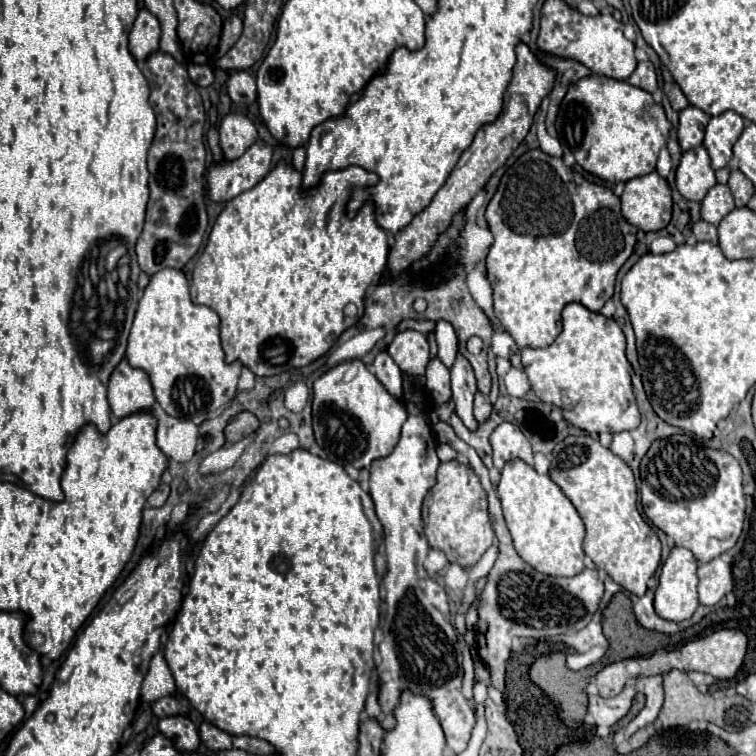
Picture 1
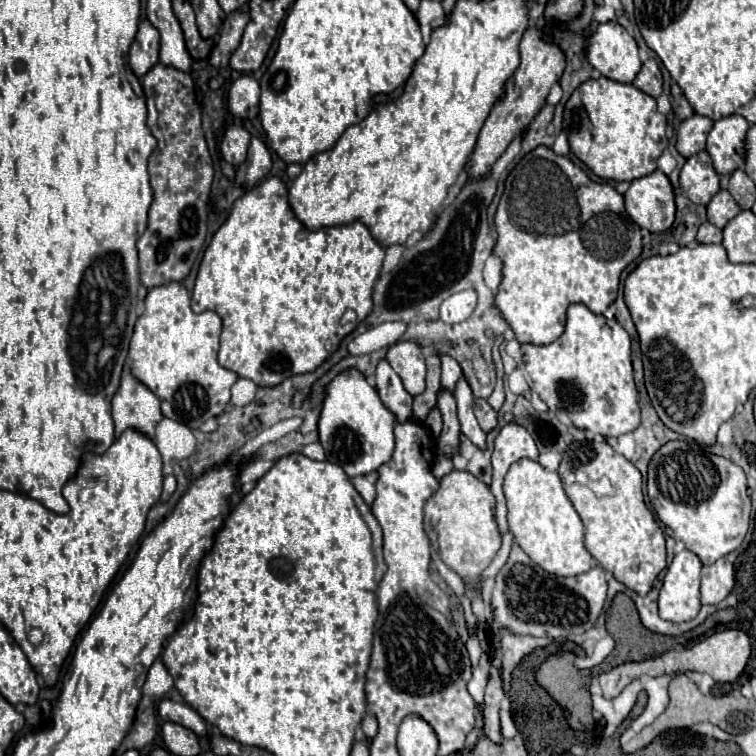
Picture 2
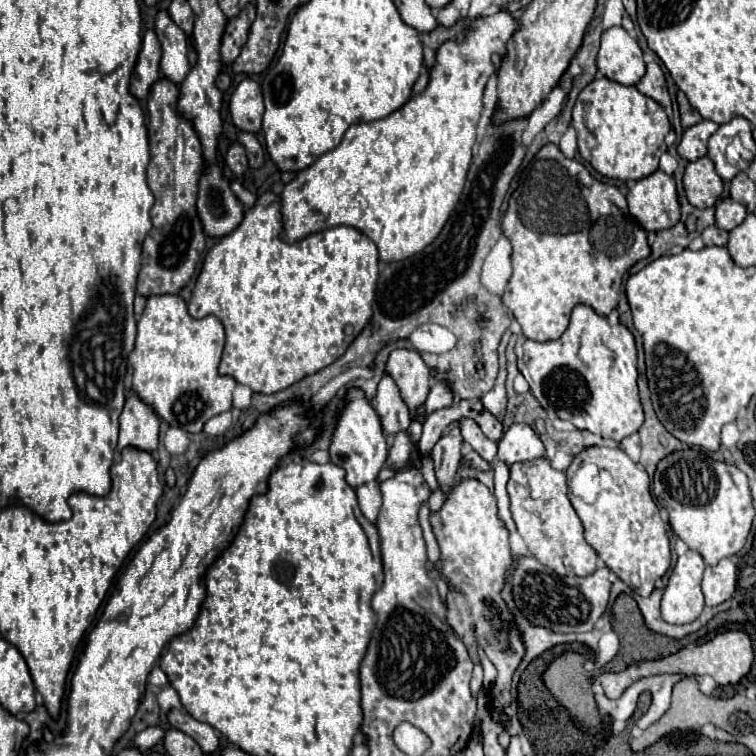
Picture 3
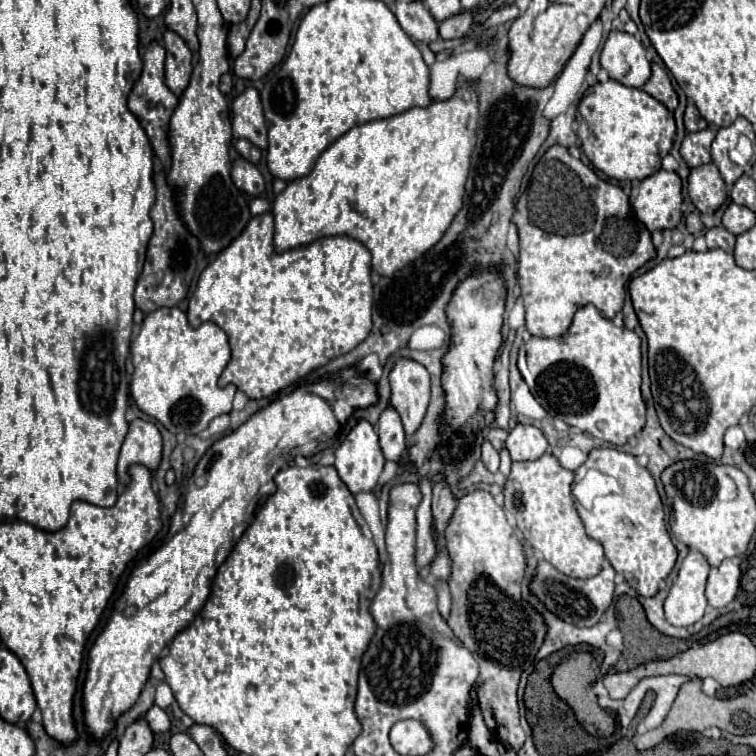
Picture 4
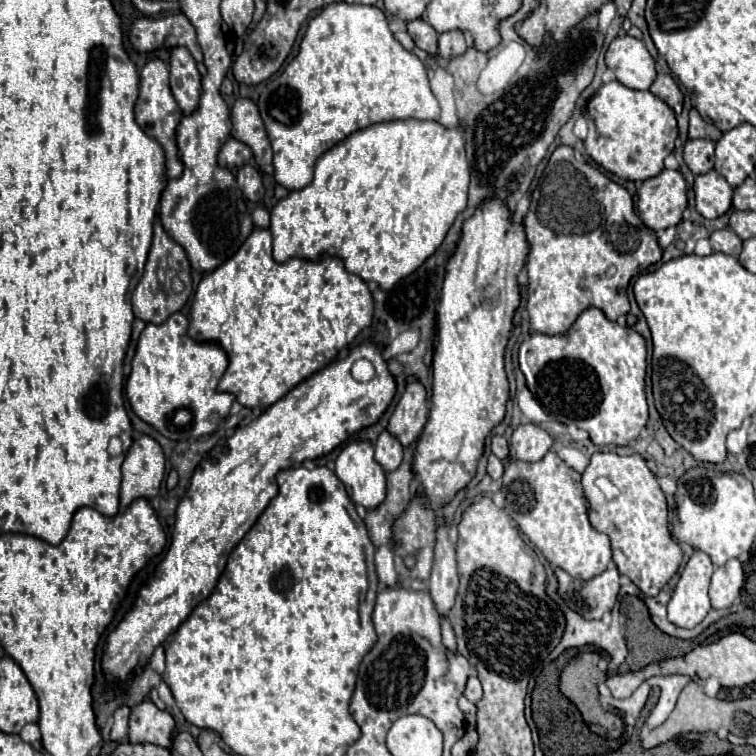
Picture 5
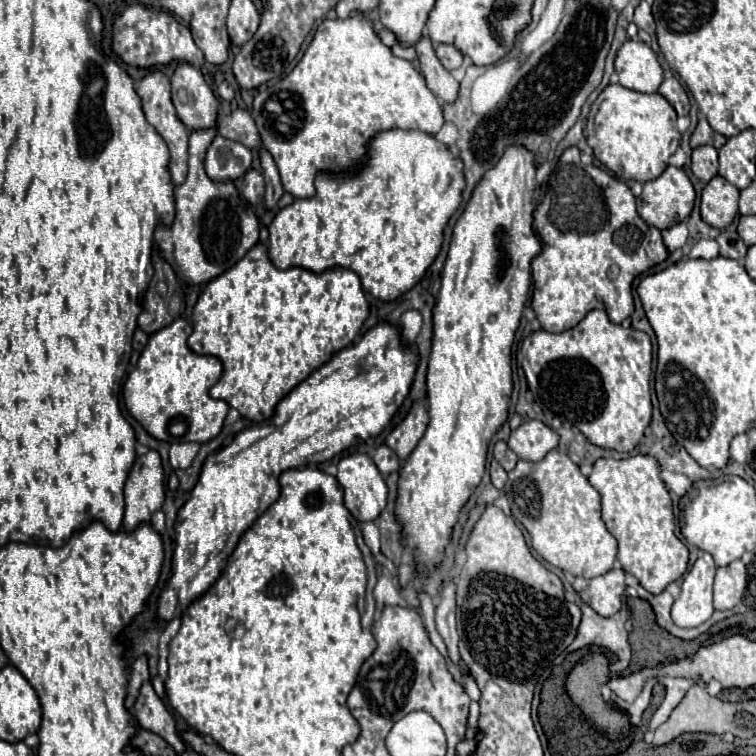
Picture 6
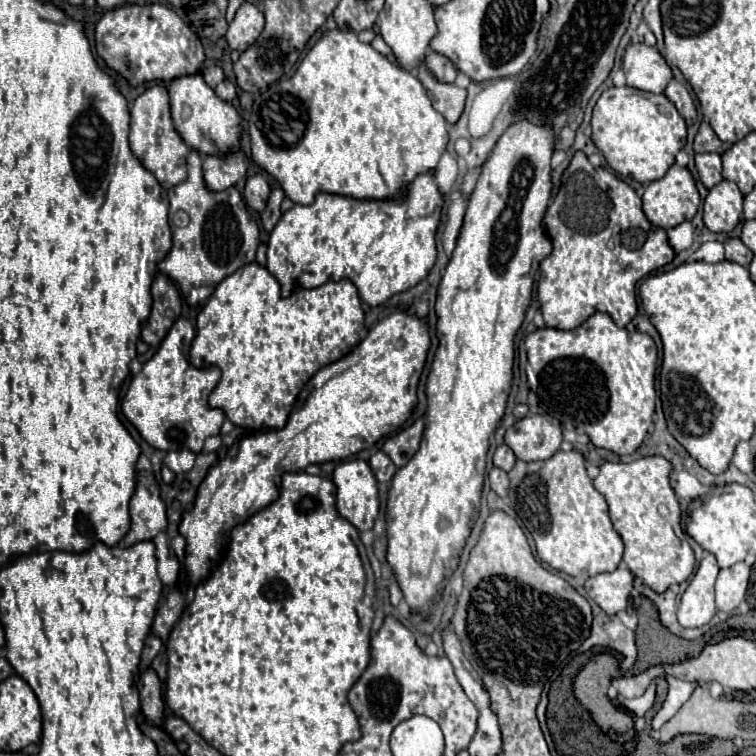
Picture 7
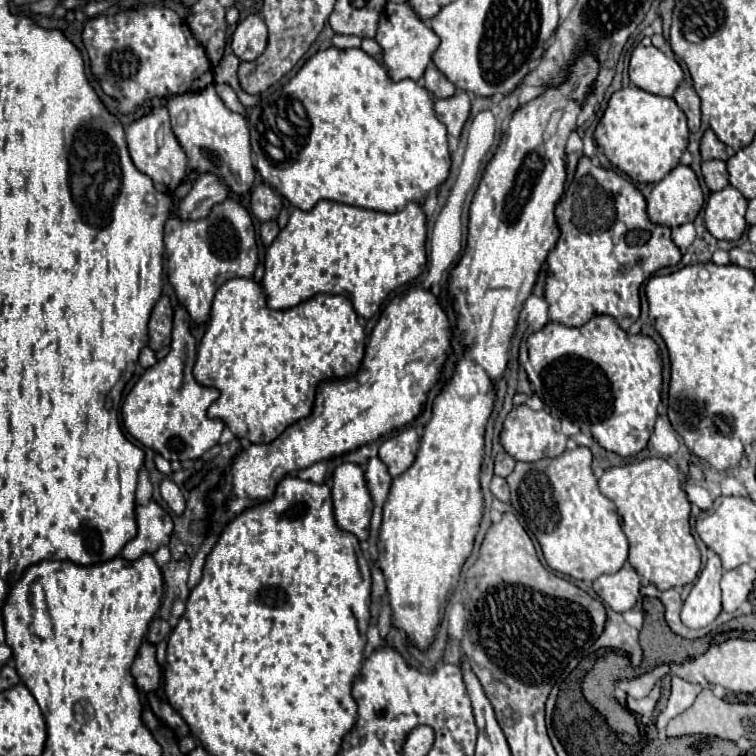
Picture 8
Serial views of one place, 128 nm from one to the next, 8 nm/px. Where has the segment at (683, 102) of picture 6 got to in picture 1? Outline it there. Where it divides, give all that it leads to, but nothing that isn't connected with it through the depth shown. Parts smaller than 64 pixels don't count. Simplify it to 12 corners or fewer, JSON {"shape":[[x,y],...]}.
{"shape":[[650,60],[638,62],[628,82],[646,92],[658,90],[656,68]]}

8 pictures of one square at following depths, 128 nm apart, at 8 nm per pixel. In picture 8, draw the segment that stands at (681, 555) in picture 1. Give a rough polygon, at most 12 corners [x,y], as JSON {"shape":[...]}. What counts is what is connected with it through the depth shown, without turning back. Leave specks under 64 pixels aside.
{"shape":[[710,556],[682,608],[688,628],[722,612],[718,556]]}

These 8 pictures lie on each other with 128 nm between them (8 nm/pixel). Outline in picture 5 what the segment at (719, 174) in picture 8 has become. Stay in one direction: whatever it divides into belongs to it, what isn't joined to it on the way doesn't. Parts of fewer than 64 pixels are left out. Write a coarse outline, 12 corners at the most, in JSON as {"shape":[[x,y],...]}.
{"shape":[[688,140],[684,160],[700,176],[714,168],[714,142]]}

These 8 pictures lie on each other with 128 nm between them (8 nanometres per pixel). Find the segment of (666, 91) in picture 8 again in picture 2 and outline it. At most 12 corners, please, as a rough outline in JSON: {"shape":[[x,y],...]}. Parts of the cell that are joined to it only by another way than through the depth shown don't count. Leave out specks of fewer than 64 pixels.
{"shape":[[618,22],[600,24],[588,62],[610,80],[642,68],[636,40]]}

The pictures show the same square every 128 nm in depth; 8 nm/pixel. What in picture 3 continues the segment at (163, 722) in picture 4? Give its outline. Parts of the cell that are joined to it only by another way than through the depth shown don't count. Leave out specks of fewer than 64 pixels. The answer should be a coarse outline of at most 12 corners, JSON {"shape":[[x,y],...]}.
{"shape":[[148,726],[134,738],[140,752],[150,750],[162,740],[160,726]]}

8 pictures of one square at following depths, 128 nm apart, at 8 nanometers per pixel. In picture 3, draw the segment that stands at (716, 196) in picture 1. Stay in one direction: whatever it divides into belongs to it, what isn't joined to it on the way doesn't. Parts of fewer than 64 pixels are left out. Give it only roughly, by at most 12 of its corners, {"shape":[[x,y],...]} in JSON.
{"shape":[[732,198],[716,204],[716,226],[732,230],[748,210]]}

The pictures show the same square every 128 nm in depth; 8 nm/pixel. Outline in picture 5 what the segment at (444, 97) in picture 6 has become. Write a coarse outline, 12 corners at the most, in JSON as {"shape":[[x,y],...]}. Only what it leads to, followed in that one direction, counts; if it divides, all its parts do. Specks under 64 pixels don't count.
{"shape":[[424,20],[408,24],[408,34],[430,56],[438,54],[438,34]]}

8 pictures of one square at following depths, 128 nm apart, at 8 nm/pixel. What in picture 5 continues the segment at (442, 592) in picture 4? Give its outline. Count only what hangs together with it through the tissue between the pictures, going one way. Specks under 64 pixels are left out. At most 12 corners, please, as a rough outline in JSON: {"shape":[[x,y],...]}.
{"shape":[[448,618],[442,624],[442,644],[452,654],[456,650],[456,636]]}

